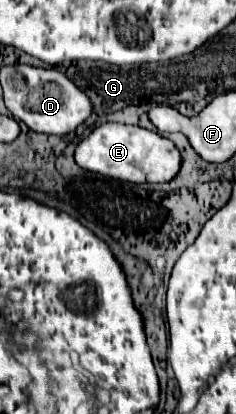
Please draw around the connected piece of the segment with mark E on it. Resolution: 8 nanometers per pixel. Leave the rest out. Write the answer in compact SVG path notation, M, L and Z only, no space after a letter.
M106 122L96 126L74 150L74 160L80 168L104 174L110 178L142 184L142 182L170 182L180 168L180 152L172 140L158 136L140 126L126 126Z

